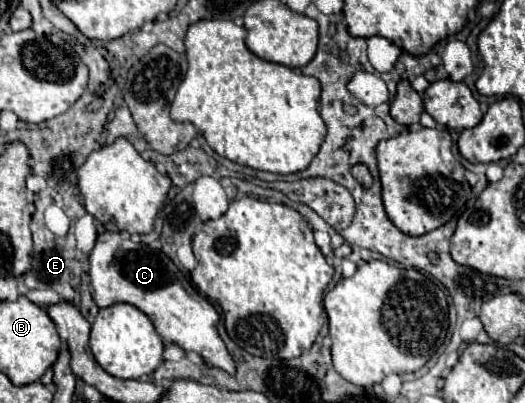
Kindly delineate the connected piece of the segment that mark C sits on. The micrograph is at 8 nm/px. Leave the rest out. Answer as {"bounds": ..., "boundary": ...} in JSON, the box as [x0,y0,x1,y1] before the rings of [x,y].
{"bounds":[89,231,235,375],"boundary":[[[105,231],[97,237],[89,255],[89,277],[93,285],[93,299],[99,307],[131,303],[153,321],[165,343],[177,343],[185,351],[195,351],[201,359],[205,359],[205,363],[231,375],[235,373],[235,361],[217,335],[219,313],[199,291],[193,289],[187,279],[183,279],[181,271],[165,253],[153,251],[151,247],[145,249],[143,243],[133,243],[131,239],[123,239],[119,231]]]}

